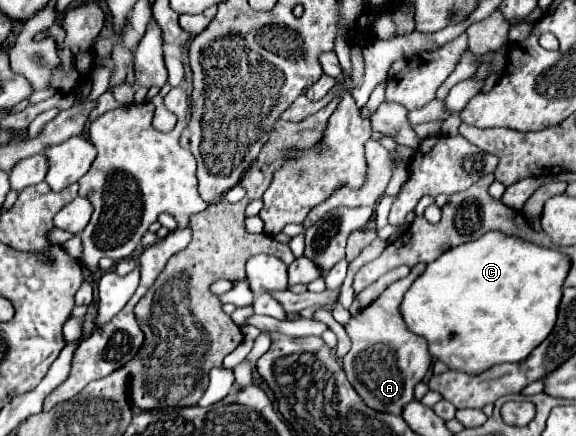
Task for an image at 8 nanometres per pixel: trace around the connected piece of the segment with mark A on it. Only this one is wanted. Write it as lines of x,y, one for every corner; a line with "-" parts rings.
416,264
406,278
390,284
378,300
362,308
358,316
352,316
350,322
346,324
352,348
342,358
342,366
354,390
374,410
400,414
402,406
414,400
414,386
426,376
432,364
426,338
412,334
400,314
404,294
408,292
410,284
424,272
424,268
426,264

